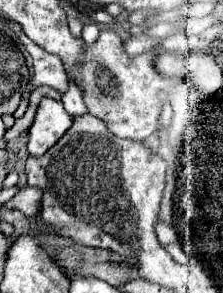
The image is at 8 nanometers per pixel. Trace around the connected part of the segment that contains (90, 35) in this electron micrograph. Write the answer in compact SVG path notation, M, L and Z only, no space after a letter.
M94 22L84 24L84 30L82 30L82 40L84 40L84 44L86 44L86 46L92 46L92 44L96 42L98 34L100 34L100 30L98 30L98 26L96 26Z

